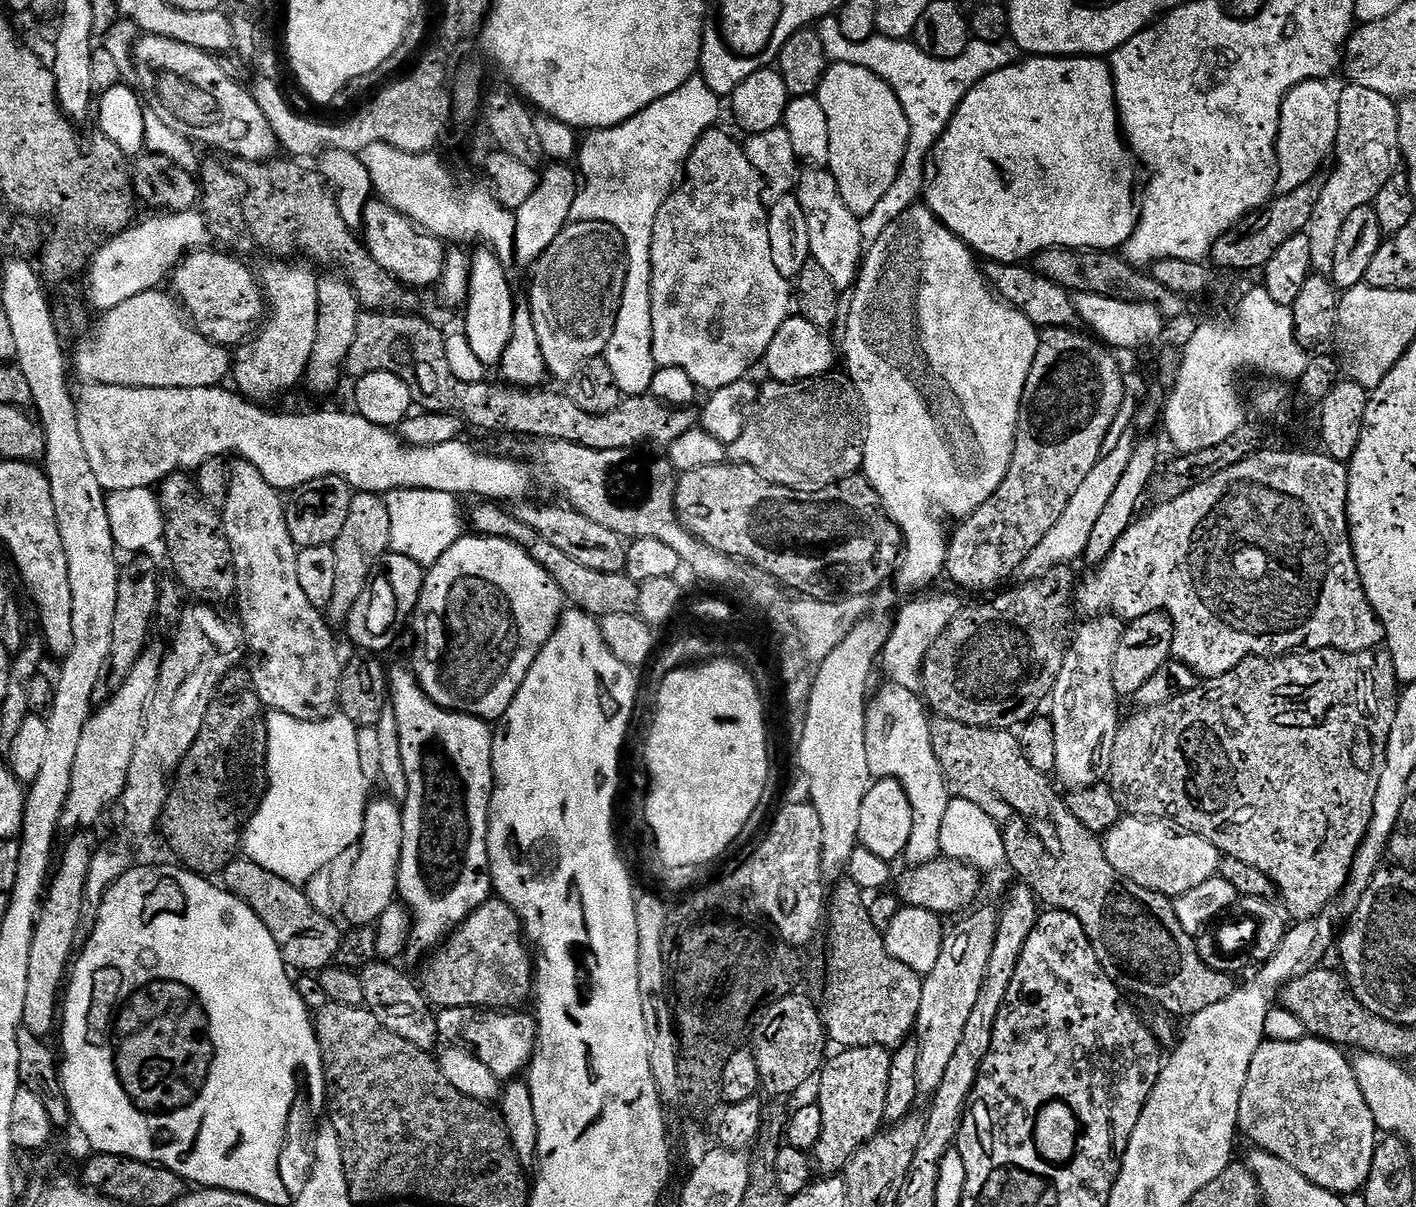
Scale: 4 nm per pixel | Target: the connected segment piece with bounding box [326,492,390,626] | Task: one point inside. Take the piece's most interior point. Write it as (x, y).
(365, 537)

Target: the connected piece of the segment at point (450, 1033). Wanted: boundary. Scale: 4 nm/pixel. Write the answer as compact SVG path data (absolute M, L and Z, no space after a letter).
M441 1008L435 1013L437 1022L437 1034L441 1041L447 1042L452 1046L459 1046L466 1048L468 1051L474 1054L474 1058L478 1058L478 1062L482 1062L482 1066L487 1066L490 1069L490 1074L494 1074L496 1079L501 1082L507 1082L515 1080L527 1069L528 1065L532 1062L532 1056L536 1052L536 1017L535 1015L529 1014L528 1016L524 1010L477 1010L474 1008Z

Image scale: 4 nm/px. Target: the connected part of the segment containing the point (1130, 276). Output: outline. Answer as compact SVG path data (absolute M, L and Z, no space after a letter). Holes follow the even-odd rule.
M1047 248L1036 253L1034 271L1075 294L1102 294L1102 298L1114 298L1122 302L1142 302L1154 304L1169 321L1176 320L1184 312L1185 297L1171 292L1154 279L1147 271L1128 263L1123 255L1112 250L1099 248ZM1036 263L1036 264L1035 264Z

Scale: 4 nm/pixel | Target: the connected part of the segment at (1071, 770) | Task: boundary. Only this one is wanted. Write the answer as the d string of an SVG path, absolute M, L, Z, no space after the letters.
M1101 614L1083 621L1085 624L1080 629L1075 629L1071 637L1068 653L1062 662L1062 674L1054 682L1054 690L1050 697L1050 715L1054 722L1054 738L1058 762L1055 775L1060 776L1059 783L1065 784L1065 789L1089 788L1092 784L1101 783L1112 771L1112 755L1116 732L1120 729L1122 715L1120 704L1122 697L1114 690L1114 658L1124 636L1125 621L1118 616Z

